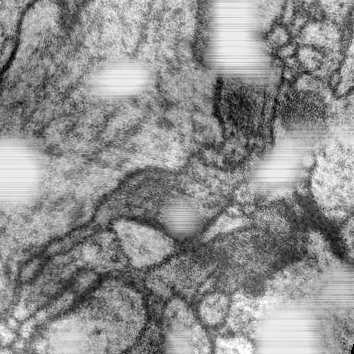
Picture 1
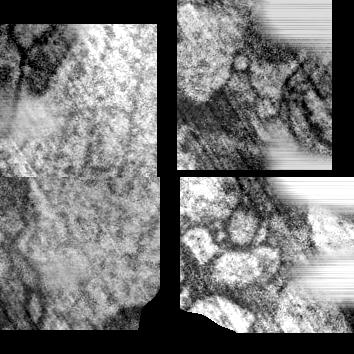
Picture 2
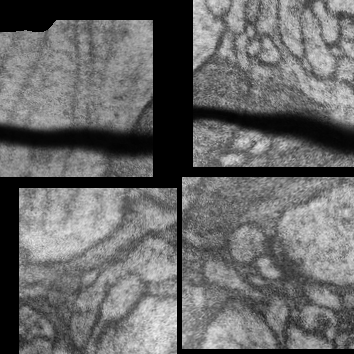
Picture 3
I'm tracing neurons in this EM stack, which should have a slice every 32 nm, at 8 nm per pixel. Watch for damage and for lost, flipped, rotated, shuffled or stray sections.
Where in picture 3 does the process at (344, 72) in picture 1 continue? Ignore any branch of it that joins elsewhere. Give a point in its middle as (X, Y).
(319, 55)

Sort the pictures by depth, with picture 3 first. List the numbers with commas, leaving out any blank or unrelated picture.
3, 2, 1

